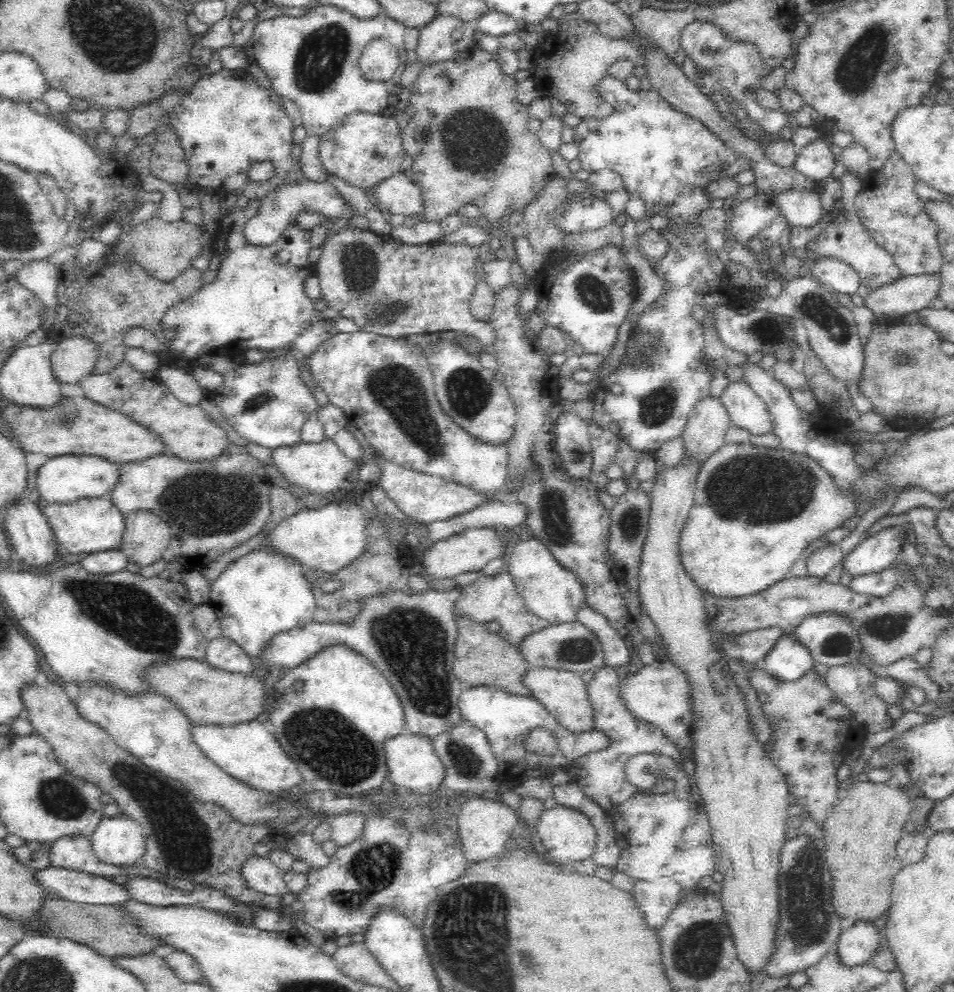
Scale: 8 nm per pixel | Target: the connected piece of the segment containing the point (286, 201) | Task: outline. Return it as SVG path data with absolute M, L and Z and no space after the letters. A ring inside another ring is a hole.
M304 180L301 184L292 186L282 186L266 199L262 199L263 204L258 214L245 222L243 231L246 240L254 246L270 246L276 244L287 228L287 224L296 219L300 210L311 210L324 218L339 220L341 223L348 223L357 213L355 209L347 203L341 192L336 190L329 181L314 183Z

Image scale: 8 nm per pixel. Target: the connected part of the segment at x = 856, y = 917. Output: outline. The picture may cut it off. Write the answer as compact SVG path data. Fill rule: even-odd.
M871 780L856 781L842 792L837 803L829 811L822 826L821 835L826 839L826 864L831 874L831 905L842 930L849 929L858 921L874 922L891 905L891 884L894 875L901 869L895 853L896 841L901 837L909 817L911 804L907 796L894 787L894 783L874 783Z

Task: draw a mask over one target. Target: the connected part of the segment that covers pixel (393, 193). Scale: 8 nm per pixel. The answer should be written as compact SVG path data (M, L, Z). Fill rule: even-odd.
M405 172L391 175L370 188L374 204L388 213L405 217L422 214L419 188L405 176Z

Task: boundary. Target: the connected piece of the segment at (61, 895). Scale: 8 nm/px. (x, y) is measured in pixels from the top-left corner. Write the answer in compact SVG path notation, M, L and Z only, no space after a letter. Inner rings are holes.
M54 866L37 871L36 878L59 899L89 905L122 905L134 900L126 885L116 884L114 878Z

